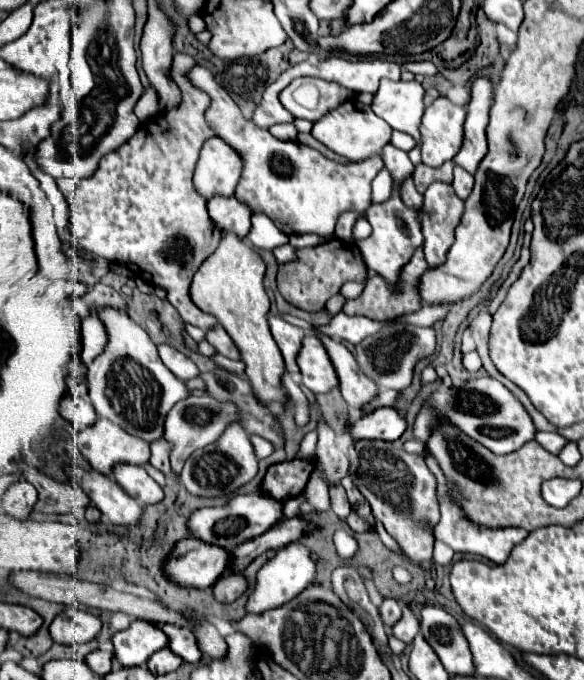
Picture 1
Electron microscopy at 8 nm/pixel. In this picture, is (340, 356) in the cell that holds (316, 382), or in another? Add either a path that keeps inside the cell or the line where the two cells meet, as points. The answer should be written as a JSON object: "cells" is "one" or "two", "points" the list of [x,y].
{"cells":"two","points":[[312,332],[319,337],[326,353],[329,355],[334,373],[338,378],[338,387]]}

